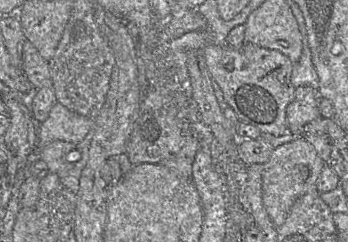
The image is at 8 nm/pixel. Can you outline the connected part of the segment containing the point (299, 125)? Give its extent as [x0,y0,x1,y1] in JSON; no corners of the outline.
[286,85,321,136]

